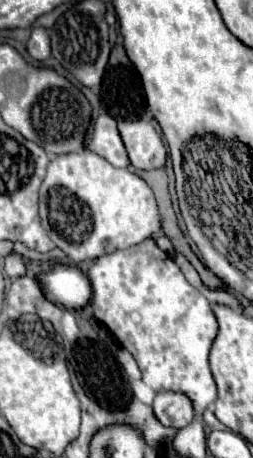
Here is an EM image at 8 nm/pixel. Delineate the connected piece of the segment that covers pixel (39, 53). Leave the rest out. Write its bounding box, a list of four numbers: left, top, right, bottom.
[27,26,51,60]

